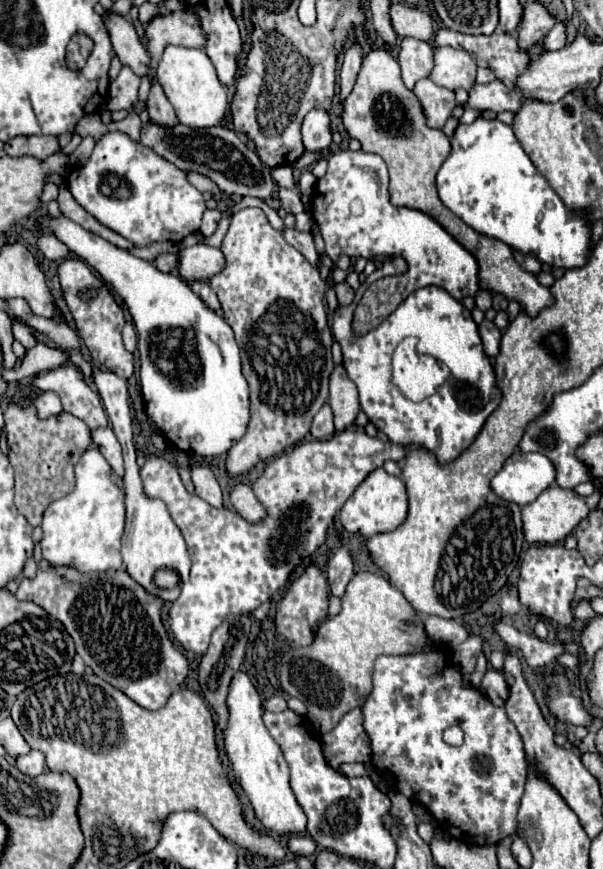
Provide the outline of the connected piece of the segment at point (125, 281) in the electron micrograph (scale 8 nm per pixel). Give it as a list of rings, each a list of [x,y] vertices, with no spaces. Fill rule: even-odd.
[[[44,218],[46,228],[58,236],[78,258],[94,268],[102,280],[122,298],[126,304],[136,332],[140,350],[140,386],[148,418],[158,426],[164,438],[186,454],[202,458],[214,458],[226,454],[246,432],[248,426],[248,384],[240,370],[240,348],[234,340],[232,328],[222,320],[220,314],[212,312],[200,296],[192,292],[186,280],[176,274],[160,272],[152,262],[130,254],[124,248],[108,244],[100,236],[80,228],[68,218]]]

